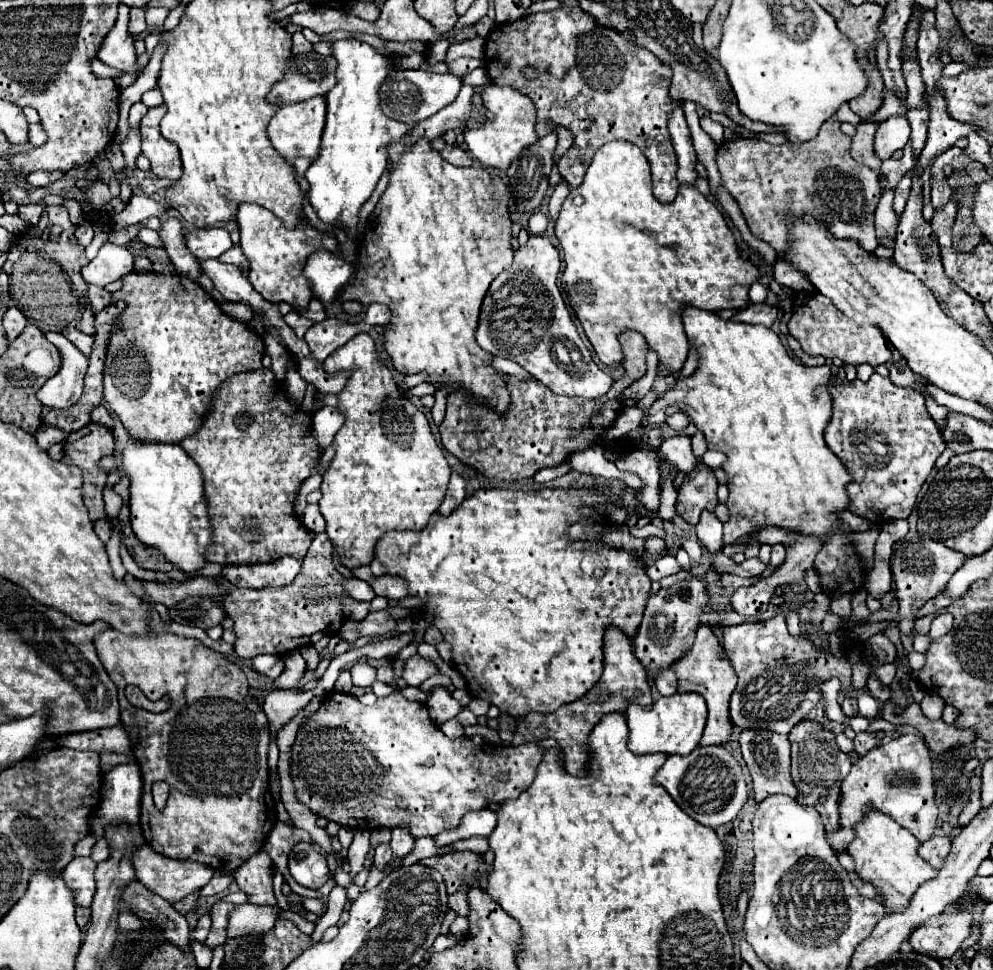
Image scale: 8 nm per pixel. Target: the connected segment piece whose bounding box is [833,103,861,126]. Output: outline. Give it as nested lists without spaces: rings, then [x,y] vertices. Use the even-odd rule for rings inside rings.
[[[848,103],[842,104],[833,116],[840,122],[848,122],[854,126],[861,122],[861,118],[850,109]]]

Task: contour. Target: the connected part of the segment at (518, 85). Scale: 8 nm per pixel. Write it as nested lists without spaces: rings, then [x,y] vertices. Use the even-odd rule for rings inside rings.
[[[554,9],[550,13],[534,13],[530,17],[512,23],[494,25],[490,35],[486,37],[484,53],[486,53],[484,55],[486,71],[494,83],[514,87],[534,101],[538,111],[538,121],[536,121],[538,137],[548,135],[558,125],[572,131],[574,145],[558,161],[560,175],[570,189],[580,187],[580,181],[584,181],[594,151],[598,151],[604,143],[616,139],[616,141],[634,143],[642,149],[642,153],[646,153],[646,159],[652,167],[652,183],[656,199],[660,203],[672,203],[680,187],[676,181],[676,153],[672,151],[672,139],[668,135],[668,117],[674,107],[674,101],[668,95],[672,71],[670,67],[662,65],[650,51],[630,43],[626,33],[616,33],[612,29],[598,25],[582,9]],[[526,65],[536,67],[538,79],[528,81],[522,75],[522,67]]]

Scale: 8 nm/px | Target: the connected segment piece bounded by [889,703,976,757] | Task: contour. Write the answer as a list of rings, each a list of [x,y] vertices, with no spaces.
[[[912,703],[904,711],[894,714],[894,719],[889,721],[894,725],[911,725],[924,737],[930,751],[938,757],[944,757],[948,751],[954,751],[956,747],[964,747],[976,739],[976,731],[964,731],[954,725],[944,723],[942,719],[932,721],[920,709],[920,705]]]

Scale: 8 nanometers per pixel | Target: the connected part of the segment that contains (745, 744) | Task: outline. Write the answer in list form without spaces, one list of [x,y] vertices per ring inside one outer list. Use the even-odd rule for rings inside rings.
[[[742,731],[740,735],[742,757],[750,769],[754,783],[754,799],[756,803],[764,801],[768,795],[788,795],[792,799],[798,797],[796,785],[790,777],[790,741],[786,735],[778,735],[772,731]]]

